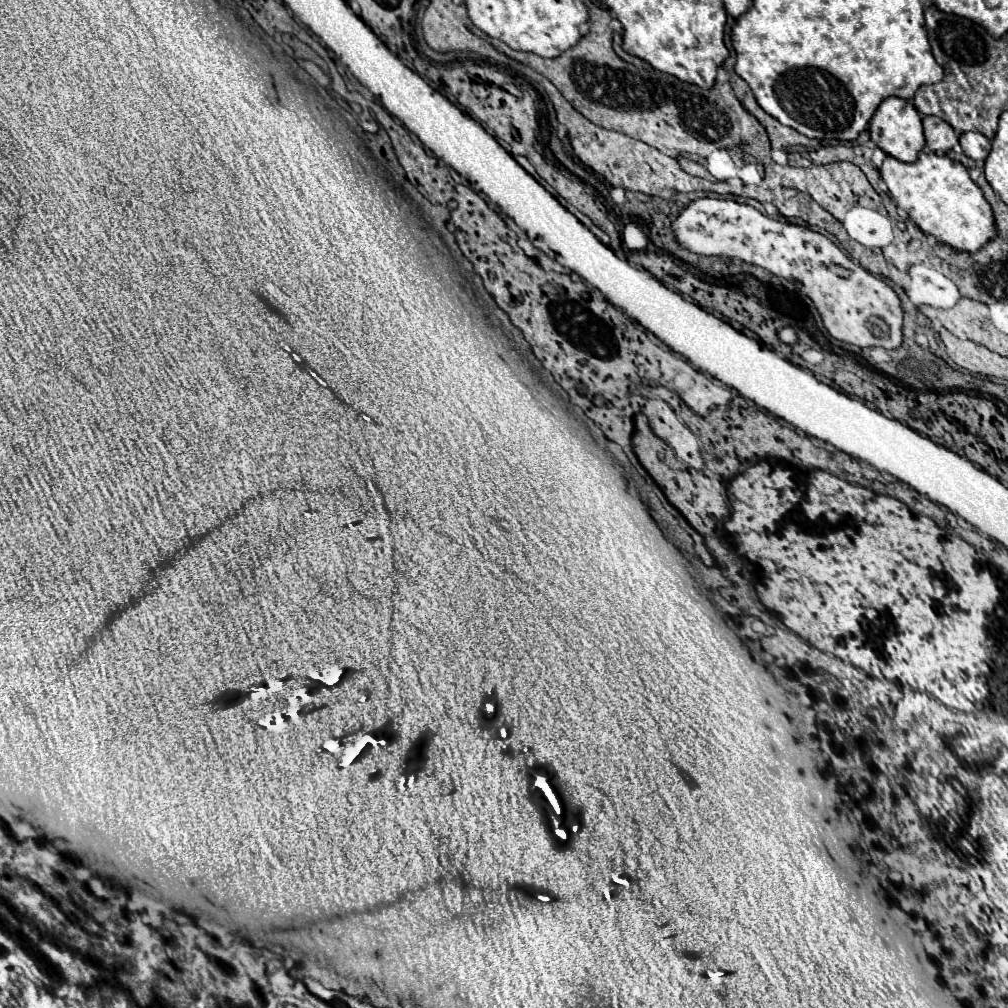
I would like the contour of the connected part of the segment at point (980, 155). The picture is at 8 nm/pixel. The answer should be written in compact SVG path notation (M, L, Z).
M963 132L959 140L963 154L973 158L975 162L983 162L991 152L991 140L987 140L981 132Z

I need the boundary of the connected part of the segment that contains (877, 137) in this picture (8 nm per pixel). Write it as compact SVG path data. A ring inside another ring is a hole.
M891 96L879 104L875 116L869 122L869 134L871 140L889 156L901 160L901 162L915 162L919 150L925 146L925 136L923 136L923 124L921 124L921 114L915 110L911 100L903 100L897 96Z

